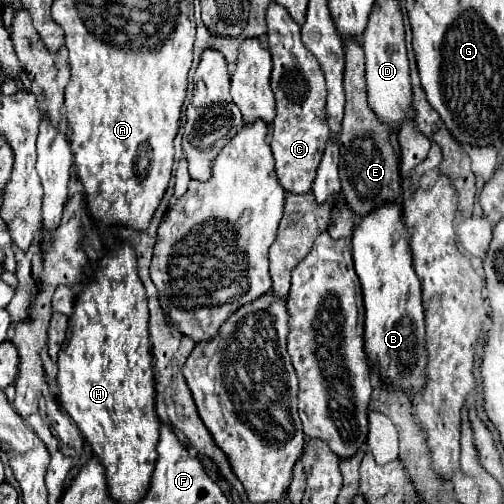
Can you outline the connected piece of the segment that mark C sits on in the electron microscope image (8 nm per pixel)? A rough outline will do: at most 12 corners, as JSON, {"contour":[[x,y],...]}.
{"contour":[[267,13],[277,117],[287,193],[311,191],[329,141],[327,87],[297,23]]}

